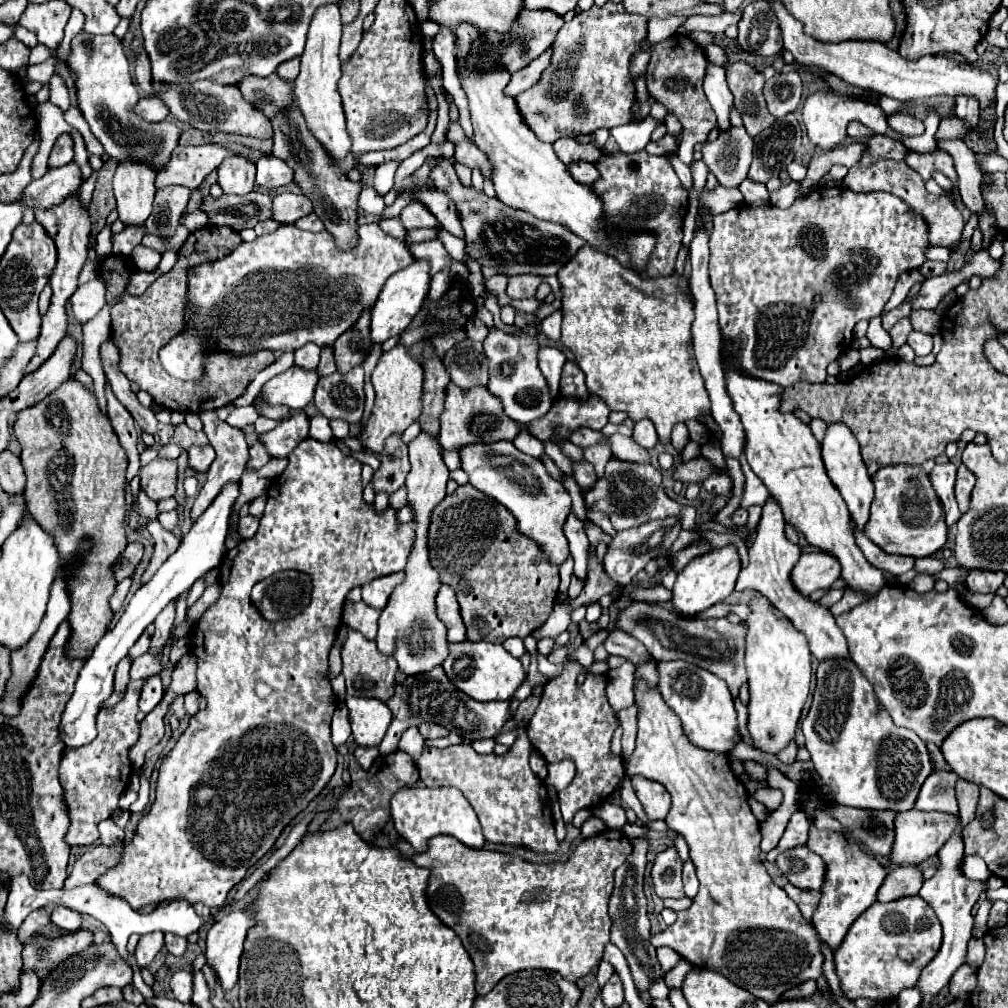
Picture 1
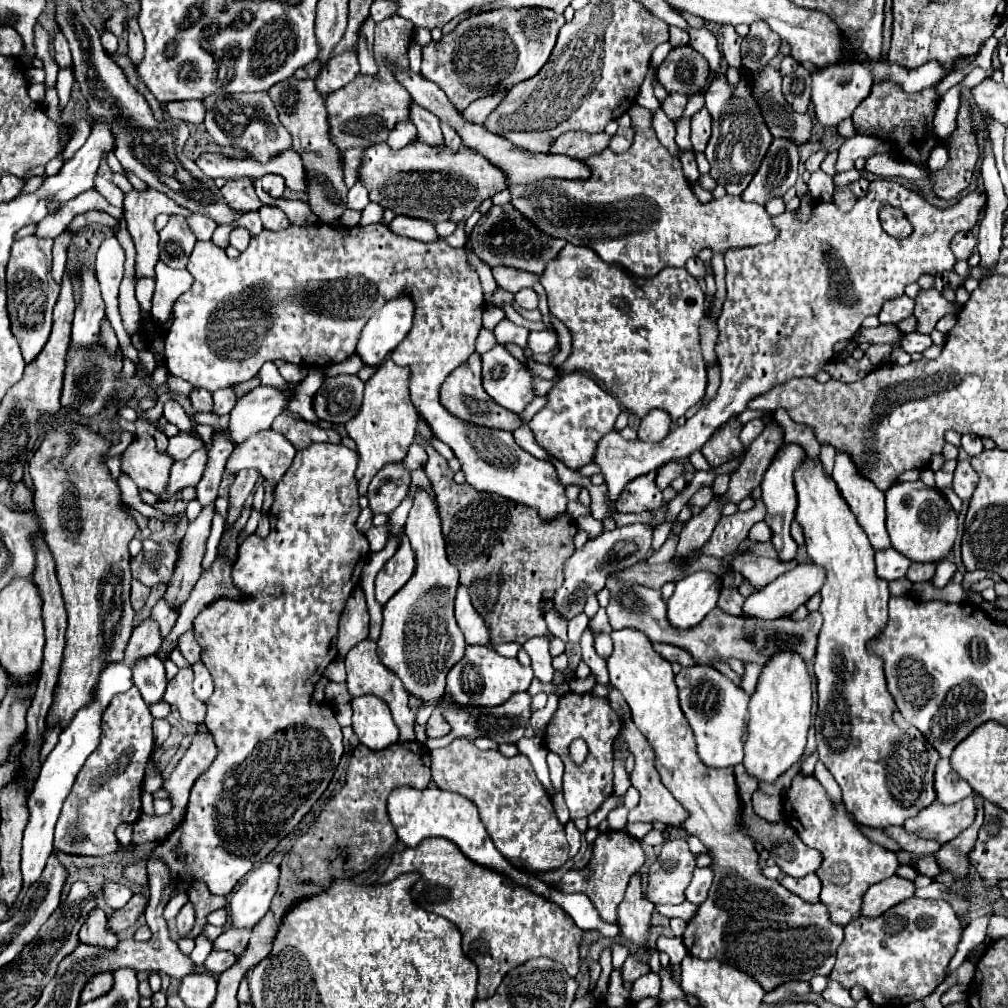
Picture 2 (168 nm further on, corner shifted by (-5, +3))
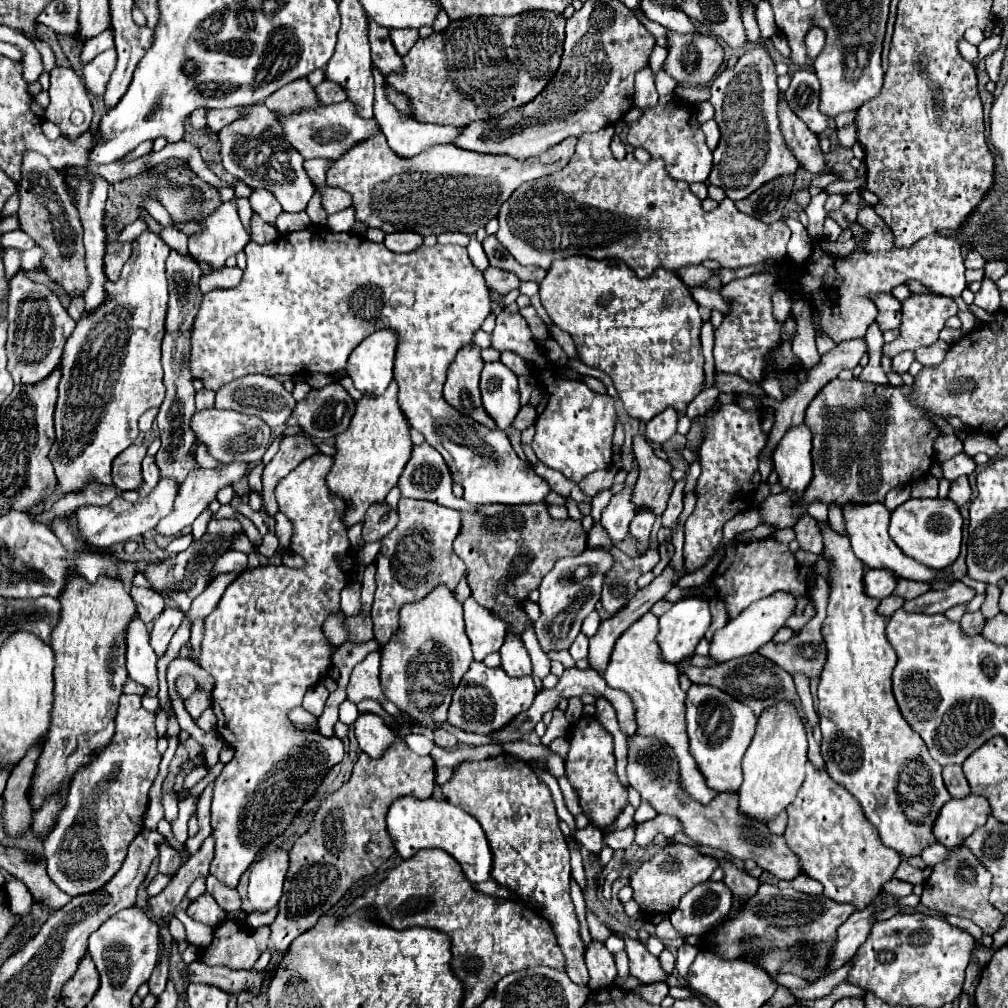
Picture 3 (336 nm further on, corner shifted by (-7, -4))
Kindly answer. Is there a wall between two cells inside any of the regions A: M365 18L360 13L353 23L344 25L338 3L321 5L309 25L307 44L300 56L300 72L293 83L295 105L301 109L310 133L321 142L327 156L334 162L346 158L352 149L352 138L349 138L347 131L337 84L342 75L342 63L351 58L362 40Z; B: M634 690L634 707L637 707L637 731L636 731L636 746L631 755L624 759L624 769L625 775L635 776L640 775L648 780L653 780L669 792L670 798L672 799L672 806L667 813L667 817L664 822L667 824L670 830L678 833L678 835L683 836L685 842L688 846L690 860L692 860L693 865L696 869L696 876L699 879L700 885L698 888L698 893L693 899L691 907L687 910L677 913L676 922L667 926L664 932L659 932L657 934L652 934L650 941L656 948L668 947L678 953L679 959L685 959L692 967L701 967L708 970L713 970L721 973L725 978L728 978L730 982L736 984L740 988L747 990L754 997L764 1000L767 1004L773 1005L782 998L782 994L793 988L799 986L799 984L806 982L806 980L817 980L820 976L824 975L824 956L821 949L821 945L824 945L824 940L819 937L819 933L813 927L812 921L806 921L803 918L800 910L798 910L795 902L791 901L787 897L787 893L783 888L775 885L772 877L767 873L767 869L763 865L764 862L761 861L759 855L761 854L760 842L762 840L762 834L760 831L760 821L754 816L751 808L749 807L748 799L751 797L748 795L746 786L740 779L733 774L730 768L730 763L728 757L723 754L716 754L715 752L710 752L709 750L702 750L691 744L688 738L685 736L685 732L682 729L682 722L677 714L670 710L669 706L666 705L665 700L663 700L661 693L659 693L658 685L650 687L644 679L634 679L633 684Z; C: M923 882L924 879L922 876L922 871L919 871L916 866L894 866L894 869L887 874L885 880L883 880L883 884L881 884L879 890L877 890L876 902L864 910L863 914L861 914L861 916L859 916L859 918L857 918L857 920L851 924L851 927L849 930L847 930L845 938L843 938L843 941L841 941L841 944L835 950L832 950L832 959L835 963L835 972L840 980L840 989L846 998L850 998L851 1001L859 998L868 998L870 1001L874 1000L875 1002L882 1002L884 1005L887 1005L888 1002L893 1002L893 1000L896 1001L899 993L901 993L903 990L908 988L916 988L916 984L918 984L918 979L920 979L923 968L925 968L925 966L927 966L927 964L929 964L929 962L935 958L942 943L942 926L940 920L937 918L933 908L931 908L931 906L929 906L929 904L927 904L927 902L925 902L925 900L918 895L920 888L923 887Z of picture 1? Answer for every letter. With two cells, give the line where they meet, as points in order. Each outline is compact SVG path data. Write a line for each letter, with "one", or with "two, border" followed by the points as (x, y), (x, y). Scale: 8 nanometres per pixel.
A: two, border (344, 25), (341, 28), (339, 50), (337, 52), (341, 63)
B: one
C: two, border (917, 895), (898, 897), (888, 902), (876, 901)

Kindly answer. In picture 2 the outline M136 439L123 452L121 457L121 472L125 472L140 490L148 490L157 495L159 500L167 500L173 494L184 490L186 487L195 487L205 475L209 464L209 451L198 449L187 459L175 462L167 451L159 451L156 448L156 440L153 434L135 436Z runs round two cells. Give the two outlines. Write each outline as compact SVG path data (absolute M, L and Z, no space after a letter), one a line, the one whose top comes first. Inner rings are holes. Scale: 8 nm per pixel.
M152 433L135 437L123 452L121 472L132 478L138 489L148 490L157 497L165 495L174 459L167 451L161 452L156 448Z
M198 449L187 459L174 462L170 468L170 479L168 490L165 495L159 496L159 500L167 500L173 494L184 490L186 487L195 487L205 475L206 467L209 464L209 451Z

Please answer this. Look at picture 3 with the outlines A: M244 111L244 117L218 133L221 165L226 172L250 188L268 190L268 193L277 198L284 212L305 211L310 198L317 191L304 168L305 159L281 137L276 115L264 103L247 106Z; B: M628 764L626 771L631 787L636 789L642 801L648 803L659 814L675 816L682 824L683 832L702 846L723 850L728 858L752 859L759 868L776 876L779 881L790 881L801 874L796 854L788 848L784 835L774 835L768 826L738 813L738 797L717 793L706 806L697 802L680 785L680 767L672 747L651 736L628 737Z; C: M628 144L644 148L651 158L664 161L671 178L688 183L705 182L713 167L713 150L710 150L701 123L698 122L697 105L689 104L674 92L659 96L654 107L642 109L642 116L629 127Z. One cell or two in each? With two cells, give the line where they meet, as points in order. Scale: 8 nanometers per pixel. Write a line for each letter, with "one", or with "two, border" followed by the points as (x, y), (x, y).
A: one
B: one
C: one

